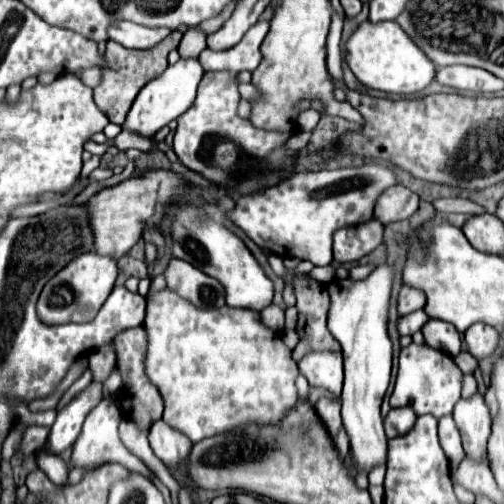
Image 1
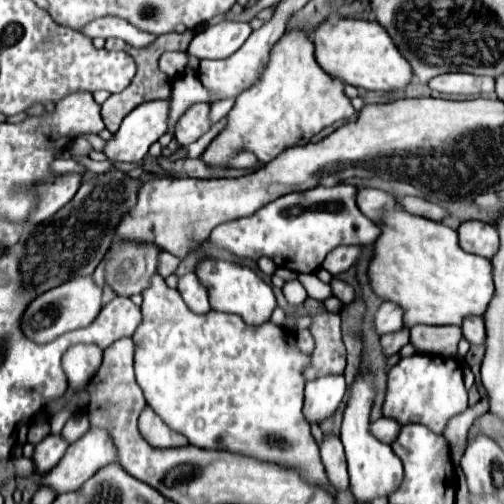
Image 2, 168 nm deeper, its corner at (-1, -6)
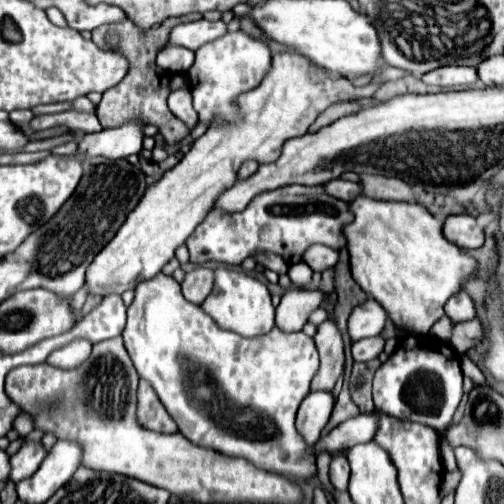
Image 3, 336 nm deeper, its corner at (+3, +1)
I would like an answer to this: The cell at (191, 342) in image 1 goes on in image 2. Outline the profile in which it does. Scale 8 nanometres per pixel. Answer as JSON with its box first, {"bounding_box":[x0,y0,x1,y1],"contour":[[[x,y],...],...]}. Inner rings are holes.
{"bounding_box":[132,273,336,495],"contour":[[[158,273],[152,275],[150,285],[142,291],[142,297],[142,323],[132,335],[136,343],[134,369],[136,381],[156,415],[172,431],[186,435],[190,445],[234,451],[282,465],[288,463],[288,467],[296,467],[304,479],[328,487],[328,491],[336,495],[336,489],[330,487],[320,461],[318,445],[310,433],[310,423],[302,413],[306,383],[302,369],[308,365],[310,357],[298,351],[294,333],[274,323],[264,323],[258,327],[246,325],[238,315],[220,311],[208,311],[204,315],[192,313],[180,293],[170,289]]]}

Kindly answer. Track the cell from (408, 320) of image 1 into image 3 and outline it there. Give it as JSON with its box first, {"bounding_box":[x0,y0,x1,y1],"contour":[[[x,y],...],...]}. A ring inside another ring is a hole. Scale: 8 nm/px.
{"bounding_box":[352,336,384,362],"contour":[[[380,336],[364,338],[364,340],[358,340],[352,344],[352,358],[356,362],[368,362],[368,360],[376,358],[382,350],[384,350],[384,340]]]}

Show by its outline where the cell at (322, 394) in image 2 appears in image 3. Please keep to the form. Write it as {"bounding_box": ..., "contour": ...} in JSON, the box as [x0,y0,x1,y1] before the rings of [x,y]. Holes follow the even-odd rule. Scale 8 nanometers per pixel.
{"bounding_box":[296,392,334,444],"contour":[[[310,392],[298,408],[296,430],[304,436],[304,442],[314,444],[326,426],[330,412],[334,408],[334,398],[330,392]]]}

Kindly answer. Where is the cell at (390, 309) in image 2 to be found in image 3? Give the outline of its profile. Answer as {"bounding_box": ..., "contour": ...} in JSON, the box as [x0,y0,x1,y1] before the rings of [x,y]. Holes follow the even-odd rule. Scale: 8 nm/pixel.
{"bounding_box":[348,298,386,342],"contour":[[[368,298],[364,304],[352,310],[348,318],[348,336],[352,342],[360,338],[378,336],[384,328],[384,322],[386,322],[384,308],[374,298]]]}

